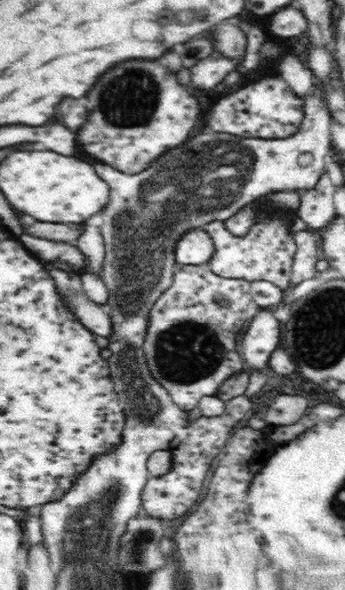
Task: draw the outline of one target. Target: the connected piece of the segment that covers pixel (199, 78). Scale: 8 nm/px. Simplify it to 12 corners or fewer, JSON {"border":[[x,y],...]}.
{"border":[[216,52],[191,67],[192,88],[212,88],[242,57]]}

